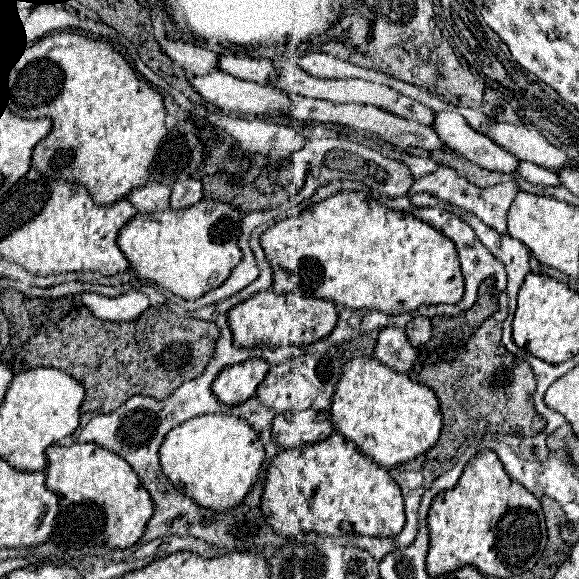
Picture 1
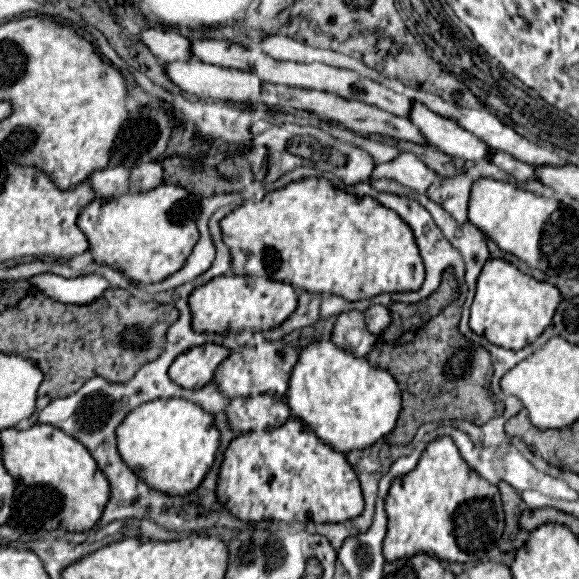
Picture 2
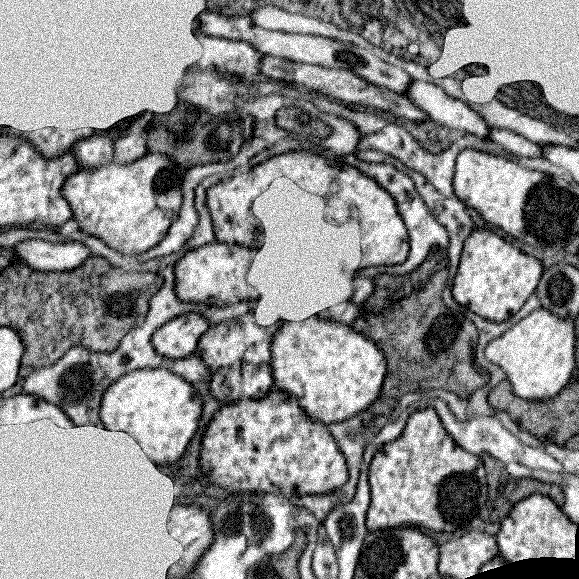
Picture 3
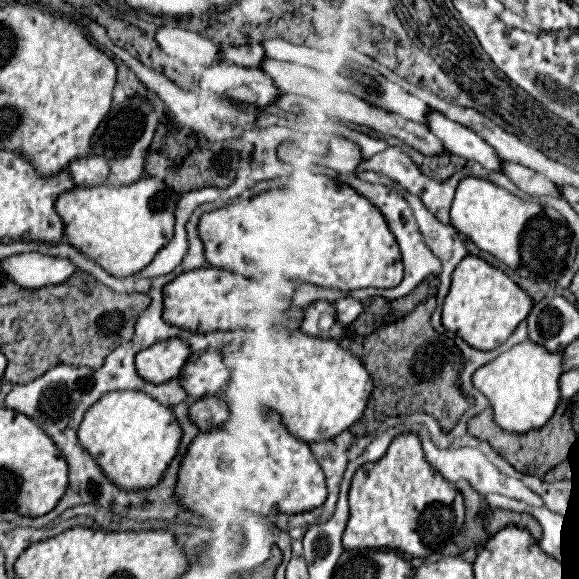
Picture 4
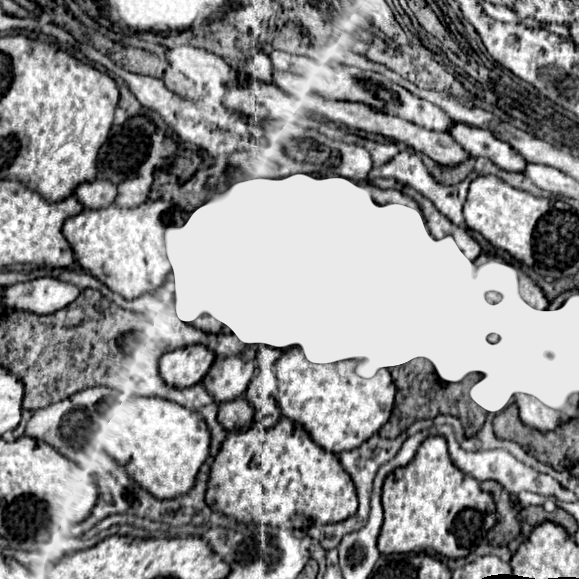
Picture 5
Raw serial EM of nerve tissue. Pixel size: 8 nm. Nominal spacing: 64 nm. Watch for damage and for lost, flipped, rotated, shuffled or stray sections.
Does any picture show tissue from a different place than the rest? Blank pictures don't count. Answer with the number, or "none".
none

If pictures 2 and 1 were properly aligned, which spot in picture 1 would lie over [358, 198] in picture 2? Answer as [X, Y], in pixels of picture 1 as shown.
[395, 214]

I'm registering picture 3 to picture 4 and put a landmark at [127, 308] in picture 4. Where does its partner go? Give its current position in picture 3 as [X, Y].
[137, 288]

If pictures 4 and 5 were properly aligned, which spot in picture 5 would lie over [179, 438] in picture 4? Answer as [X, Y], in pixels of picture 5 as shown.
[213, 439]

